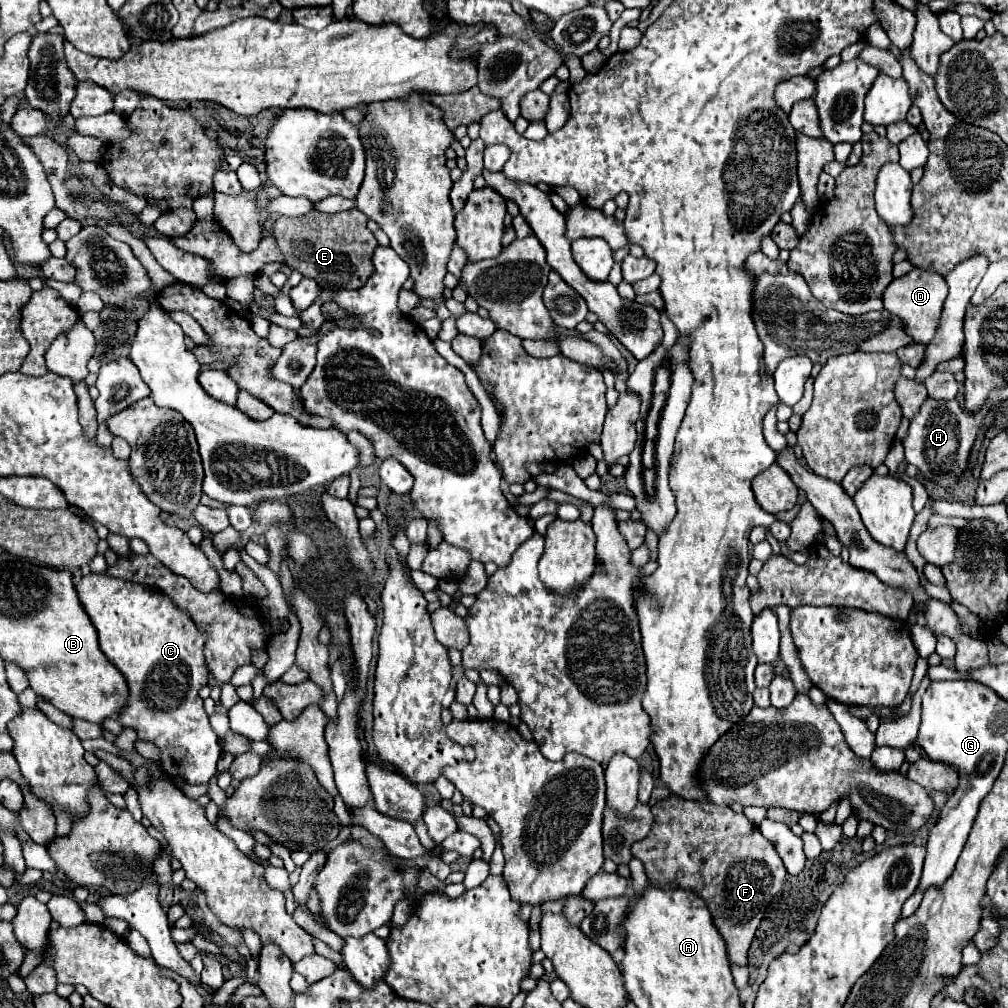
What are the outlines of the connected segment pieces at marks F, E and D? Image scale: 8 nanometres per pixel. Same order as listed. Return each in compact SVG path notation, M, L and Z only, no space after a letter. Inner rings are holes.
M670 795L652 805L652 815L654 825L644 839L632 845L632 855L644 863L646 875L652 883L662 887L694 889L706 901L716 929L726 941L730 963L746 965L746 953L764 917L764 911L772 897L782 889L788 875L774 845L764 839L760 829L754 827L744 815L738 815L730 811L730 807L720 807L710 801L688 801L678 795Z
M356 207L344 213L322 213L322 233L316 215L306 217L278 217L274 223L274 239L284 255L284 265L290 271L300 271L304 277L314 279L322 289L358 289L372 275L372 249L378 245L368 231L368 217Z
M914 267L904 277L894 279L886 291L884 291L884 309L892 315L896 315L902 321L902 329L906 335L910 335L916 343L928 343L934 339L936 329L940 325L944 301L948 297L948 285L944 277L936 271L926 271L920 267Z

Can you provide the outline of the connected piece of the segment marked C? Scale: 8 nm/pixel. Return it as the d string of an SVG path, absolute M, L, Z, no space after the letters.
M88 573L76 591L98 631L100 649L128 683L130 695L118 721L134 729L138 741L154 743L160 749L160 767L168 777L180 777L190 785L208 783L222 753L220 737L210 727L198 695L208 685L204 657L208 635L198 629L190 613L158 589L120 581L106 573Z

